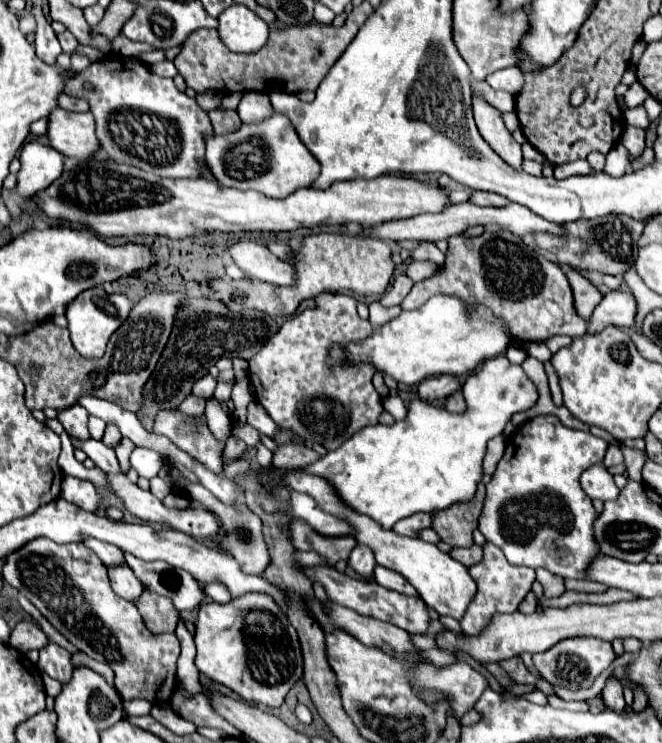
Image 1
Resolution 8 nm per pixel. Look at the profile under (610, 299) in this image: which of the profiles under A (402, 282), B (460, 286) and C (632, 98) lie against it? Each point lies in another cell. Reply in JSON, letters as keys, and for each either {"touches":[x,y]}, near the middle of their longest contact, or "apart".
{"A":"apart","B":{"touches":[586,327]},"C":"apart"}

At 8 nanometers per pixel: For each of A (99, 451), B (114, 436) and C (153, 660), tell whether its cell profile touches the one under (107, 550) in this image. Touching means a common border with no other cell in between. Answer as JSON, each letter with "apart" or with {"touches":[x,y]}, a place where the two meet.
{"A":"apart","B":"apart","C":{"touches":[94,553]}}

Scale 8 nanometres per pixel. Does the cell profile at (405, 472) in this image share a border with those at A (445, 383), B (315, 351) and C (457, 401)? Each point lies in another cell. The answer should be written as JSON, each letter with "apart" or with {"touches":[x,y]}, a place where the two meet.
{"A":{"touches":[427,400]},"B":{"touches":[352,435]},"C":{"touches":[455,412]}}

